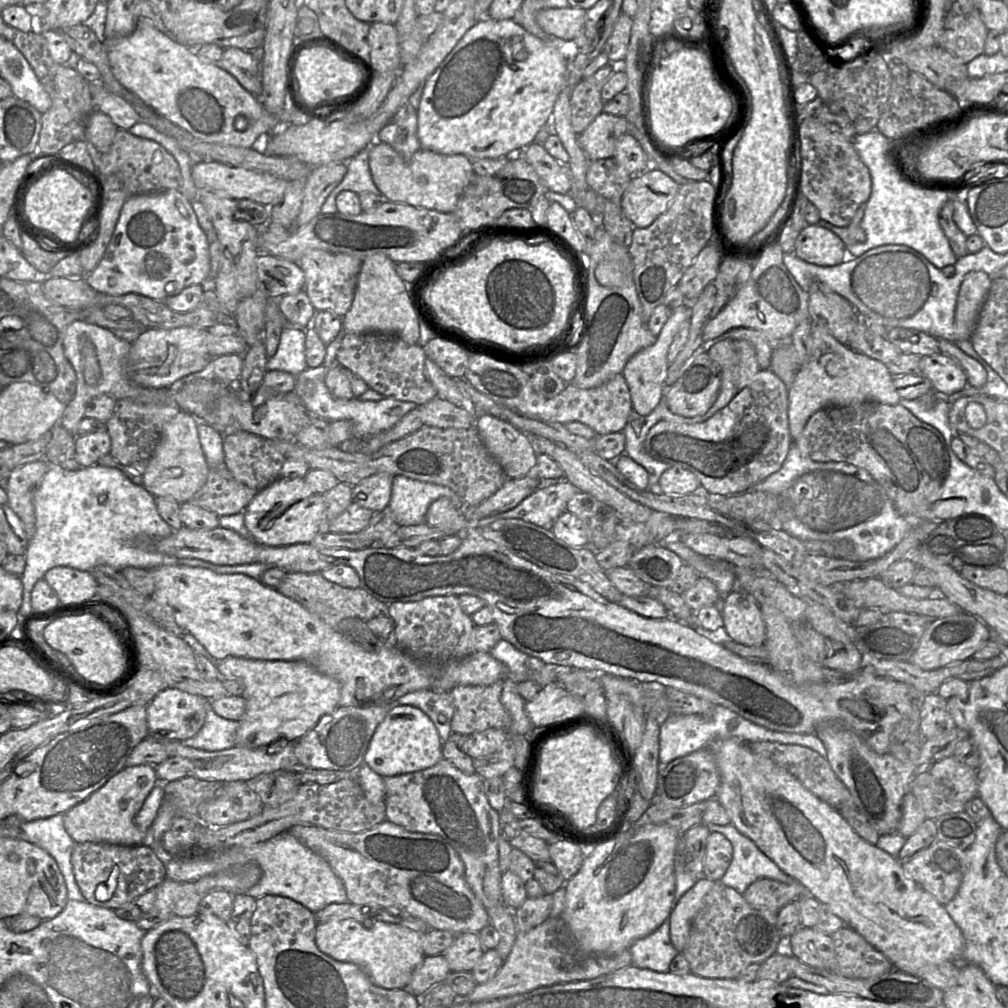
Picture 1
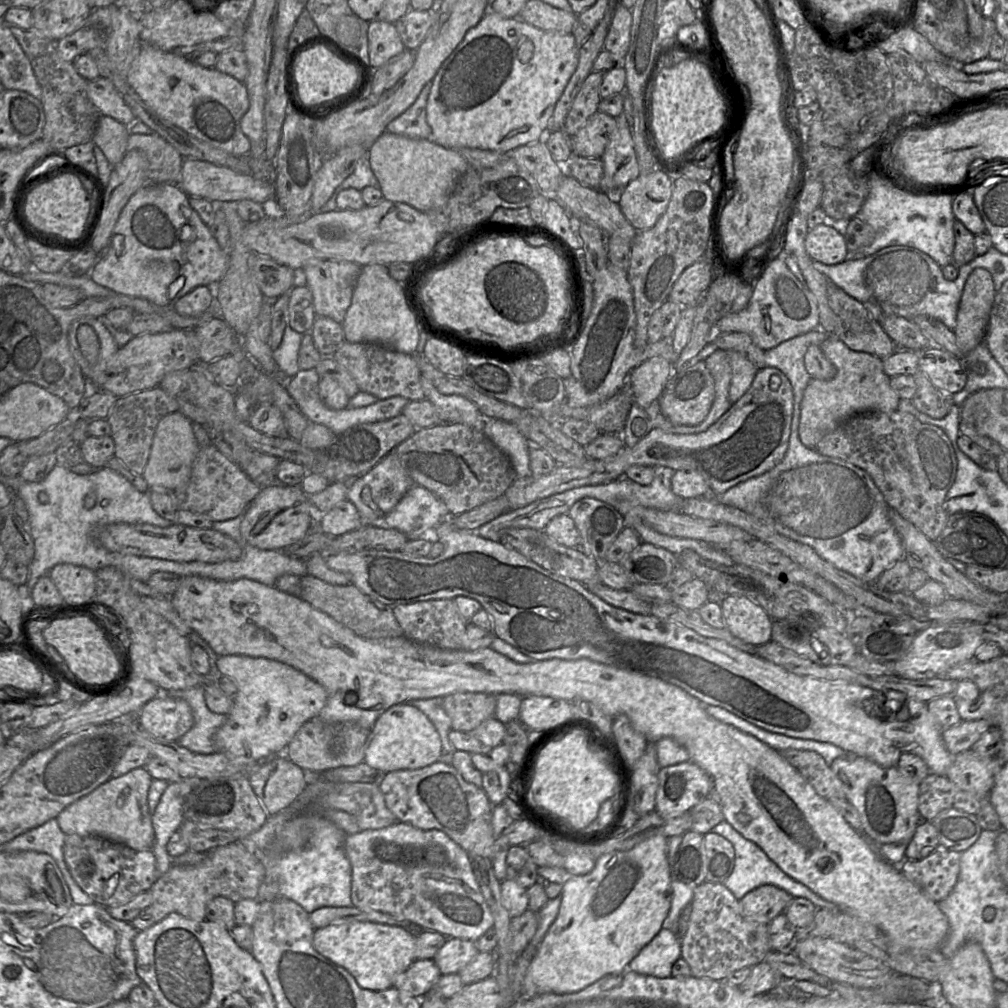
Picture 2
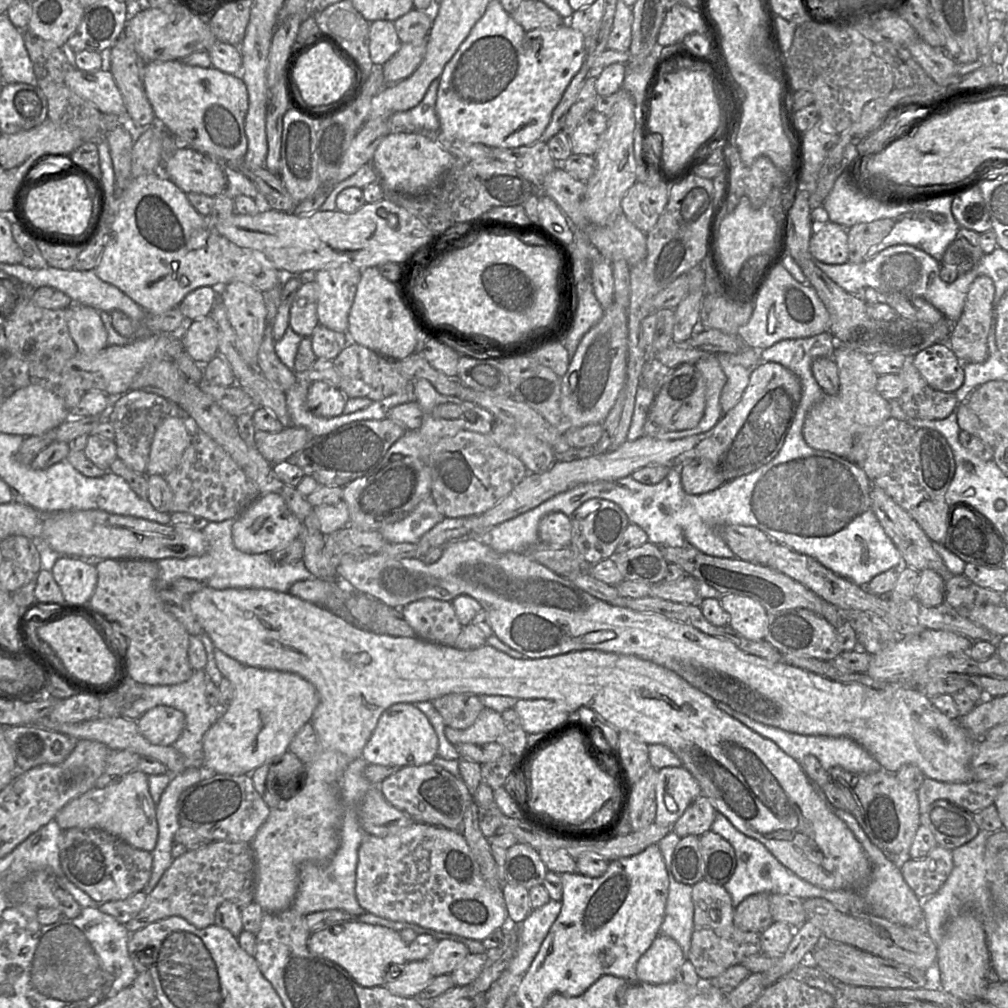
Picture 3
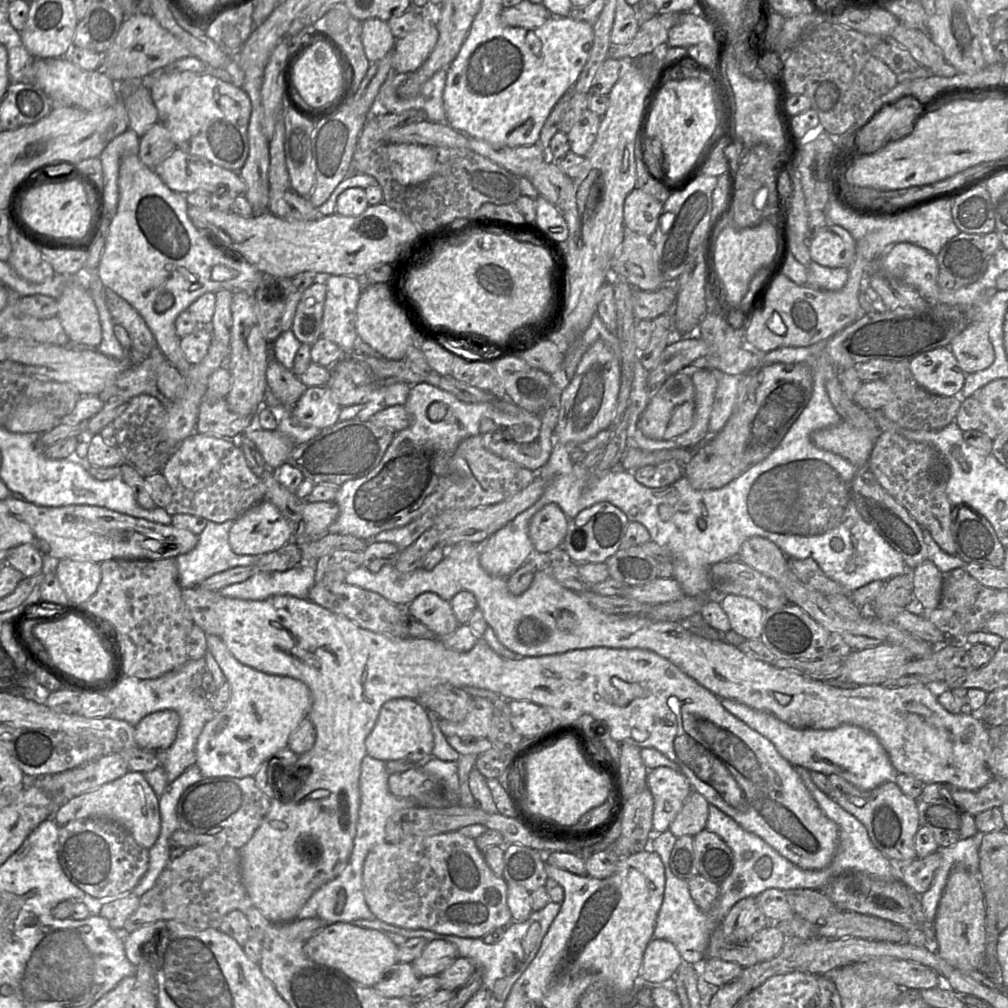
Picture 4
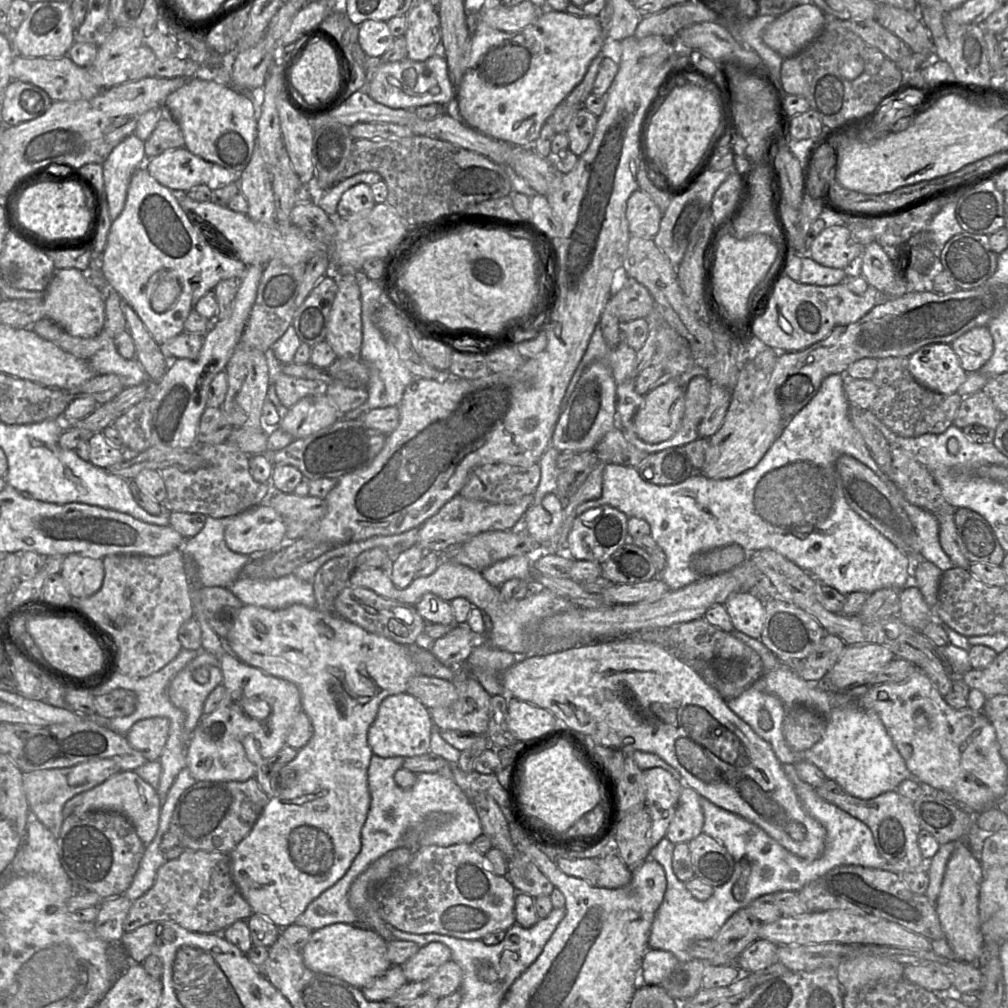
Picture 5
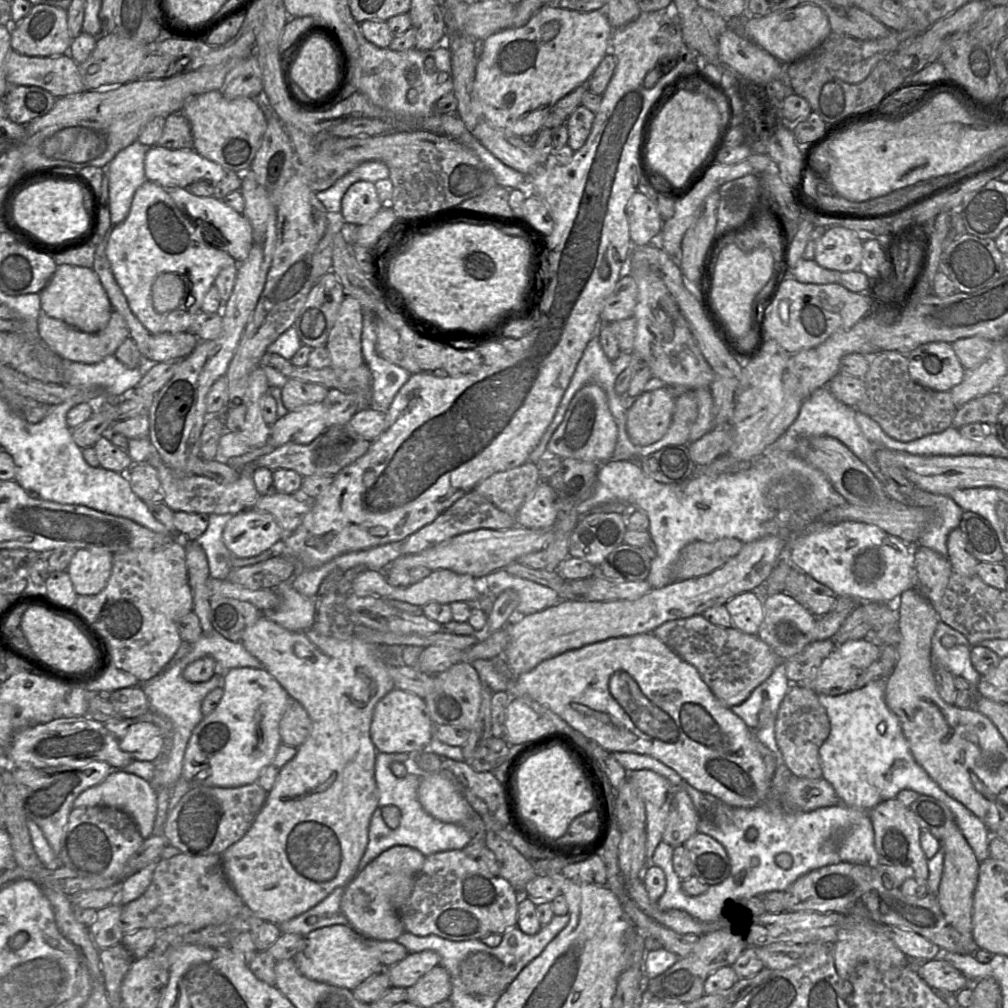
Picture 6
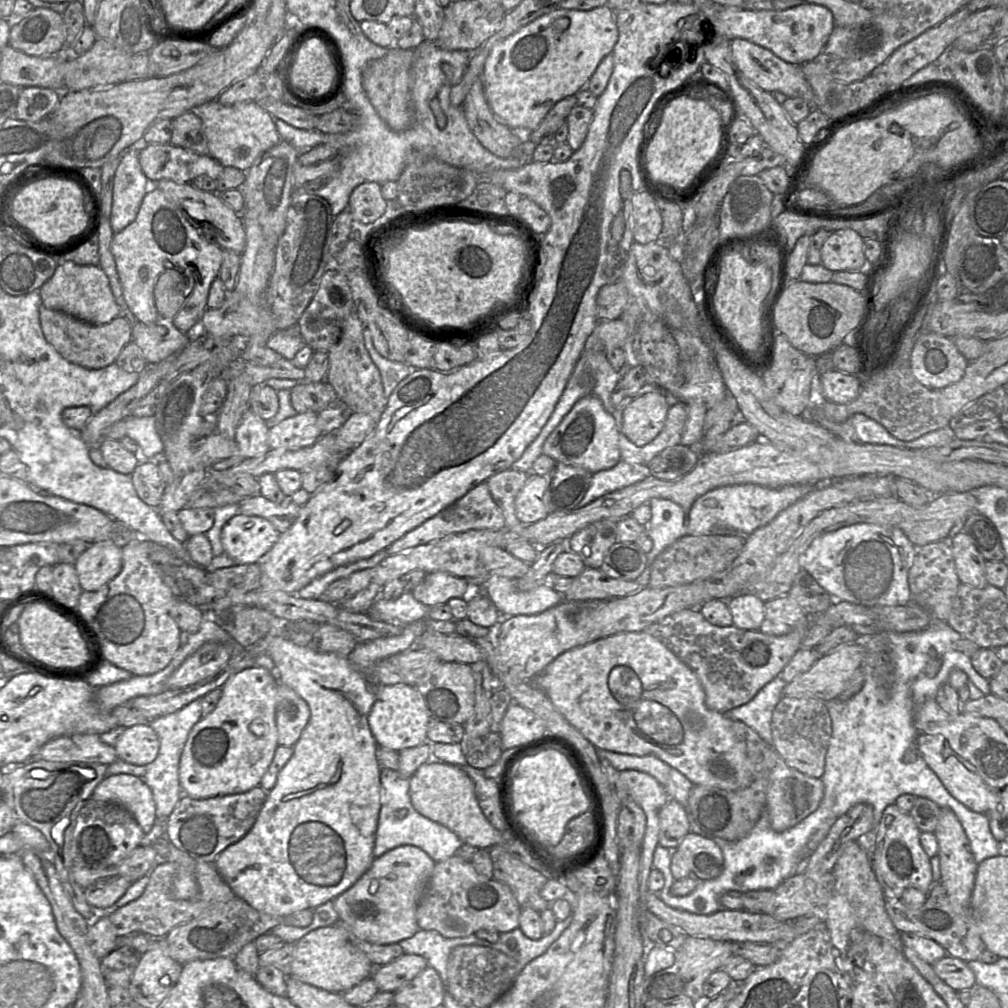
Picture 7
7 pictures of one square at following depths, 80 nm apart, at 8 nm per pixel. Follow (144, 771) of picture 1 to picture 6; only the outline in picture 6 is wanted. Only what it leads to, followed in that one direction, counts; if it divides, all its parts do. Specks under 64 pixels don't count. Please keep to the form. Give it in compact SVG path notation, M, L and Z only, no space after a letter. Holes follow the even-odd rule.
M113 770L101 783L83 791L74 801L73 808L107 806L128 814L135 822L141 837L145 840L152 836L157 815L157 789L137 775Z

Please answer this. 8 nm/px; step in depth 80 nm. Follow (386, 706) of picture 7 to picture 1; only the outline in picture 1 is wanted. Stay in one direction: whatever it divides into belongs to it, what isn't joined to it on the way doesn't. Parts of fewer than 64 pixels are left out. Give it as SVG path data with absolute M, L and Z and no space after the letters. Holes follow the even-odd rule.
M391 706L377 726L364 756L364 763L383 778L430 768L442 759L442 741L432 720L419 708Z

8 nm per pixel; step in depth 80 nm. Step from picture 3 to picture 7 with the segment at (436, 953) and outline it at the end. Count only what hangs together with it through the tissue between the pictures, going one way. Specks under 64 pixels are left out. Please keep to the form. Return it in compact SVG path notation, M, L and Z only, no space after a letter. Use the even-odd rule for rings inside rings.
M404 953L386 965L375 967L369 978L374 980L379 992L395 992L427 966L423 956Z

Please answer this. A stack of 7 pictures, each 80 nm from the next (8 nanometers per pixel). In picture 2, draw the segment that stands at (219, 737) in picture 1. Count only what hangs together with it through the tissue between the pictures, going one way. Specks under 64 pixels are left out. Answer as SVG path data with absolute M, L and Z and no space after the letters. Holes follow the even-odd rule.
M204 686L162 692L168 696L185 700L194 716L193 726L177 742L194 753L212 754L216 752L213 737L216 731L226 722L227 715L209 710L204 697Z

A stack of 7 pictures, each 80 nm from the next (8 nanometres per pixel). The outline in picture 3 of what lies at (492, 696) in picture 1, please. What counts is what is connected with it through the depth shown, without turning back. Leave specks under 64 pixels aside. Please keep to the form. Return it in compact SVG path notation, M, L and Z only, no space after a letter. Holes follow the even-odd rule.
M448 694L432 701L446 726L464 730L474 724L484 709L480 697L475 694Z

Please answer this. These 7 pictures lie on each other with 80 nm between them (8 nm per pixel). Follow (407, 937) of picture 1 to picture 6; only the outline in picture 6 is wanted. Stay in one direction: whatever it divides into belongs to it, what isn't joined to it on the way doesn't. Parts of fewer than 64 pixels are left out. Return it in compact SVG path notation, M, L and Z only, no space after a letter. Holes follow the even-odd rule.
M350 925L325 926L304 937L302 948L293 959L299 972L306 978L352 991L384 969L375 953L365 944L364 938Z

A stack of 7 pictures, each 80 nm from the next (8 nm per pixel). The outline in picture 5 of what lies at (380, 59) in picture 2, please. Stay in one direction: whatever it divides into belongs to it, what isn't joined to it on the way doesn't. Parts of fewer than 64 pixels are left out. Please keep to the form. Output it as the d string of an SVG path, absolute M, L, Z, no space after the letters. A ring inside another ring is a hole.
M366 20L359 25L359 43L367 57L381 57L394 39L385 21Z

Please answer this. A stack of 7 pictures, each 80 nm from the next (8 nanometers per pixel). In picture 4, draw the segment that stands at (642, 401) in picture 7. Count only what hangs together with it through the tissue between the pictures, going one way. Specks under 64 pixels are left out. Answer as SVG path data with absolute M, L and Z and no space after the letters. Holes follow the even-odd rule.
M677 372L664 380L660 389L655 389L650 402L642 412L638 429L648 438L654 440L670 440L689 430L694 423L695 387L692 377Z

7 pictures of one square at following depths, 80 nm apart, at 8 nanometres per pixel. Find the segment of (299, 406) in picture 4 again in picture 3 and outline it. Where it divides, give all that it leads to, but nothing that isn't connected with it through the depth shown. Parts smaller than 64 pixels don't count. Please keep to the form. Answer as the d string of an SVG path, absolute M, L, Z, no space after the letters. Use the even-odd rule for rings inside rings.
M327 382L311 383L307 395L307 407L316 416L332 418L343 414L347 398L341 390Z

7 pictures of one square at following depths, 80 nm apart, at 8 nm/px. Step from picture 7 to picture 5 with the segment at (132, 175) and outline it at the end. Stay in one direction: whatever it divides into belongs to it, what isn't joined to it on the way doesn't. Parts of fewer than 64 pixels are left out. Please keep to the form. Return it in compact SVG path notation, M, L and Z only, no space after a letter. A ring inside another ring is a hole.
M135 133L121 141L103 162L104 193L112 222L121 214L132 175L146 161L144 142Z

